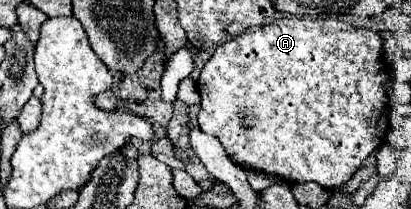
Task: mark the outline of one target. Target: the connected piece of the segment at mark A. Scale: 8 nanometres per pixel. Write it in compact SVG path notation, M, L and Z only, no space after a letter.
M285 17L285 19L275 19L265 27L259 27L257 31L243 33L223 45L219 45L213 53L213 57L203 65L201 77L197 81L197 91L201 95L201 109L197 115L199 129L217 137L227 153L227 157L239 165L241 169L253 169L253 171L263 171L267 175L275 175L279 179L287 179L287 183L307 183L313 181L325 189L335 189L345 185L353 173L361 167L361 163L385 141L387 131L389 131L389 115L387 115L387 105L391 103L391 97L387 95L385 87L395 85L395 75L391 65L387 63L387 51L385 51L385 41L381 35L373 29L363 29L363 27L353 27L345 21L337 19L297 19L297 17Z

